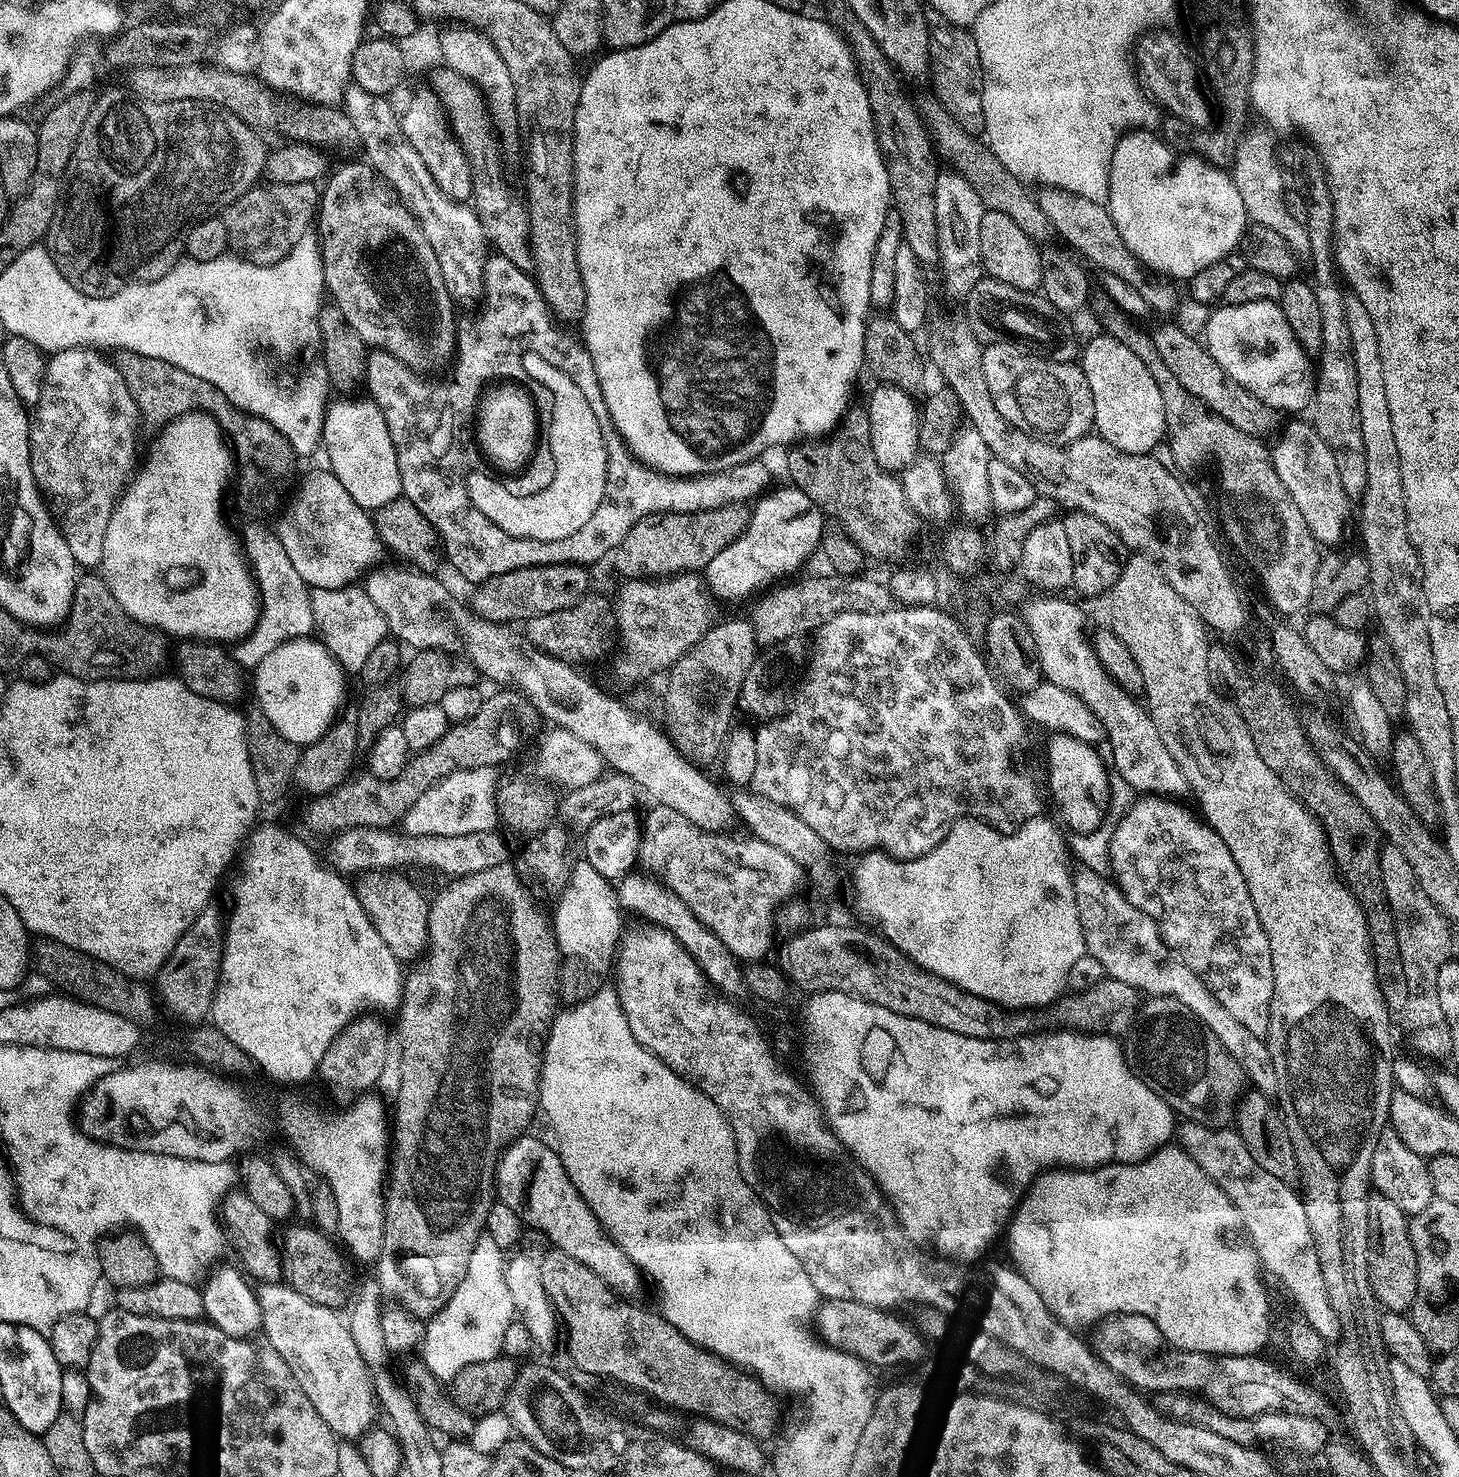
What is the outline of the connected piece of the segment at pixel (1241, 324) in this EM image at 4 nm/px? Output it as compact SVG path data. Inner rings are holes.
M1277 301L1270 302L1246 302L1245 304L1225 304L1213 307L1208 313L1206 330L1202 337L1202 343L1208 349L1208 353L1254 398L1258 398L1266 406L1270 406L1277 413L1292 412L1288 414L1300 414L1304 407L1311 405L1314 400L1314 364L1310 361L1309 353L1304 351L1298 338L1294 338L1294 330L1290 330L1290 322L1286 322L1286 314L1280 309Z

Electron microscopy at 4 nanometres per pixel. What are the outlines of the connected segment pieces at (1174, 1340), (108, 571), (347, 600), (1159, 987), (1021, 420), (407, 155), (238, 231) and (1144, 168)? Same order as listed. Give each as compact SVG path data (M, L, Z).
M1165 1146L1154 1155L1147 1156L1145 1160L1141 1160L1138 1164L1102 1164L1099 1168L1082 1168L1079 1170L1074 1168L1061 1168L1059 1170L1048 1170L1037 1176L1036 1179L1032 1181L1028 1191L1025 1192L1023 1200L1020 1201L1010 1220L1010 1229L1012 1228L1012 1256L1016 1259L1017 1266L1020 1267L1017 1269L1019 1269L1021 1273L1031 1274L1031 1277L1036 1280L1038 1280L1038 1278L1050 1278L1053 1280L1052 1286L1054 1292L1048 1292L1046 1296L1048 1309L1051 1310L1058 1319L1064 1321L1064 1323L1069 1326L1077 1326L1076 1324L1080 1323L1082 1318L1088 1318L1092 1320L1091 1322L1097 1321L1100 1317L1111 1313L1113 1311L1112 1304L1116 1304L1118 1306L1130 1306L1132 1311L1144 1314L1148 1319L1152 1320L1156 1324L1157 1330L1168 1339L1165 1341L1173 1348L1181 1348L1187 1352L1204 1352L1207 1356L1250 1356L1259 1353L1262 1350L1259 1348L1264 1348L1268 1344L1268 1331L1272 1328L1272 1308L1268 1305L1268 1292L1264 1289L1265 1277L1262 1275L1262 1265L1256 1253L1256 1249L1248 1242L1243 1242L1244 1244L1231 1244L1231 1242L1228 1241L1228 1235L1230 1235L1235 1228L1239 1229L1241 1227L1240 1215L1234 1206L1234 1202L1212 1181L1206 1170L1193 1158L1188 1148L1184 1146L1178 1146L1178 1148L1172 1147L1173 1146Z
M188 413L177 420L167 421L163 428L164 433L161 434L160 440L164 443L164 452L158 453L153 460L148 460L145 464L143 461L142 467L135 473L134 481L125 489L124 496L117 501L117 508L110 518L110 526L106 526L106 542L103 543L99 571L106 586L110 586L110 594L118 598L118 606L122 606L122 610L126 610L126 614L139 624L155 628L157 632L165 633L169 637L209 642L239 642L254 630L256 620L260 616L260 593L256 591L256 581L250 575L250 565L242 551L241 543L228 534L223 526L224 516L220 513L220 499L224 496L224 487L227 484L229 487L230 473L234 468L232 449L220 425L212 416L204 413Z
M360 586L340 589L313 588L311 594L315 631L319 639L341 668L352 674L359 673L374 646L389 635L388 623L386 618L382 618L382 610L378 610L378 606L370 602L370 598Z
M1081 867L1074 876L1076 882L1076 901L1079 904L1080 921L1084 934L1084 947L1087 955L1104 967L1105 977L1112 977L1118 982L1137 989L1141 994L1149 992L1152 996L1168 996L1175 1003L1186 1006L1196 1019L1202 1021L1207 1028L1226 1046L1226 1050L1242 1066L1248 1075L1248 1084L1255 1091L1265 1094L1276 1092L1276 1075L1274 1062L1270 1058L1265 1037L1250 1034L1238 1018L1218 1002L1218 998L1202 982L1194 970L1184 961L1184 957L1171 948L1162 938L1160 928L1138 906L1130 906L1130 902L1109 879L1103 878L1088 868Z
M1001 342L999 344L987 345L982 351L982 374L986 374L986 386L990 388L990 398L994 402L994 406L998 406L998 414L1002 414L1002 418L1006 418L1006 422L1011 428L1016 429L1021 434L1027 434L1030 436L1038 436L1041 438L1047 438L1054 444L1069 444L1074 442L1078 438L1089 435L1093 431L1094 425L1092 419L1094 418L1094 398L1090 394L1090 382L1086 382L1086 374L1079 363L1069 362L1063 364L1058 362L1054 358L1039 358L1036 360L1032 356L1019 356L1016 353L1016 348L1012 342Z
M349 83L344 92L343 109L352 119L355 139L364 147L363 159L372 165L377 176L403 200L412 216L420 224L434 258L442 270L446 290L453 301L475 301L484 291L484 262L486 259L486 237L475 207L459 200L451 200L438 186L434 174L428 169L423 151L414 143L411 135L402 130L398 108L391 104L388 96L370 94Z
M310 182L257 184L222 213L229 245L255 264L277 264L300 238L309 235L318 215L320 193L321 189Z
M1133 130L1126 132L1118 142L1118 146L1114 146L1114 154L1108 167L1110 190L1108 191L1106 207L1109 214L1114 218L1114 226L1118 226L1118 234L1122 234L1122 242L1126 242L1126 246L1130 246L1130 250L1147 268L1152 269L1161 277L1171 278L1176 282L1187 282L1192 279L1194 274L1198 274L1198 270L1206 270L1206 266L1210 266L1210 262L1218 262L1229 256L1230 253L1237 251L1244 239L1244 229L1248 227L1250 221L1246 214L1246 206L1242 206L1242 194L1238 194L1238 186L1234 186L1231 175L1225 169L1217 168L1216 165L1200 156L1181 155L1169 144L1165 144L1157 133L1155 136L1154 133L1148 131Z

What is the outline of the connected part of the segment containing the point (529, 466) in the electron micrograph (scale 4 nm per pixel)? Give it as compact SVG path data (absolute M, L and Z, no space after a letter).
M525 352L519 357L520 368L525 372L528 380L540 380L540 384L548 384L548 388L552 388L552 392L556 392L556 412L552 412L552 432L548 432L548 448L536 448L536 452L529 452L525 457L524 463L516 465L516 468L504 468L500 465L500 459L487 457L484 464L476 464L467 473L465 478L465 486L468 487L468 502L478 511L490 518L490 522L494 522L494 526L498 526L498 530L502 530L506 535L513 536L516 539L534 539L538 542L554 542L562 538L570 538L570 534L578 534L578 530L582 530L582 526L586 526L586 522L590 522L590 518L594 518L594 510L598 510L598 506L604 501L604 491L606 490L606 482L608 481L608 454L606 452L606 442L602 442L602 430L598 430L598 422L594 418L594 413L590 410L590 402L586 402L582 390L578 390L578 386L574 386L574 382L570 382L570 378L566 378L566 374L562 374L562 370L558 370L558 366L550 366L550 362L546 362L546 358L538 358L538 354L533 352Z

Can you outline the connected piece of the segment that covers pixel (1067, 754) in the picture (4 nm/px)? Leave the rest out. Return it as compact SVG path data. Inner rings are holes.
M1056 734L1051 737L1052 740L1052 749L1049 750L1048 752L1048 786L1052 790L1052 800L1054 803L1056 803L1056 808L1058 811L1060 811L1060 816L1059 819L1063 821L1062 819L1065 820L1066 823L1069 824L1071 831L1073 833L1086 833L1086 832L1092 832L1096 829L1099 829L1101 825L1103 825L1105 822L1104 820L1104 811L1107 810L1108 808L1108 772L1109 769L1106 767L1104 769L1104 764L1102 761L1100 761L1099 756L1096 754L1095 751L1097 749L1095 747L1089 746L1087 744L1083 744L1078 740L1074 740L1070 736L1065 736L1061 734Z

